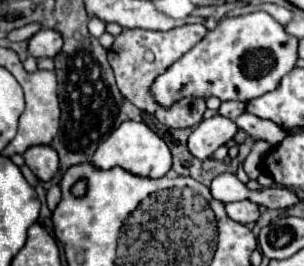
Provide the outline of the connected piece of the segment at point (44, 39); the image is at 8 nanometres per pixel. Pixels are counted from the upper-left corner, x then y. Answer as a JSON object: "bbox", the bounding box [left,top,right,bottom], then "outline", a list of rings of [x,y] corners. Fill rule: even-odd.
{"bbox":[27,29,63,57],"outline":[[[41,29],[27,41],[27,51],[31,57],[55,57],[63,45],[63,39],[53,29]]]}

